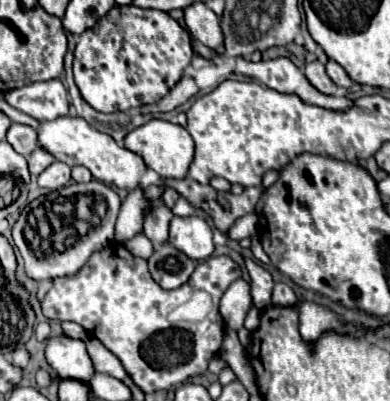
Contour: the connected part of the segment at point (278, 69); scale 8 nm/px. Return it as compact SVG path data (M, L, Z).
M238 58L238 72L244 76L258 78L264 86L274 88L278 92L294 92L306 104L316 104L330 110L346 110L350 108L350 100L346 96L326 96L318 92L304 72L292 64L290 58L274 58L274 60L260 60L250 62L246 58Z

